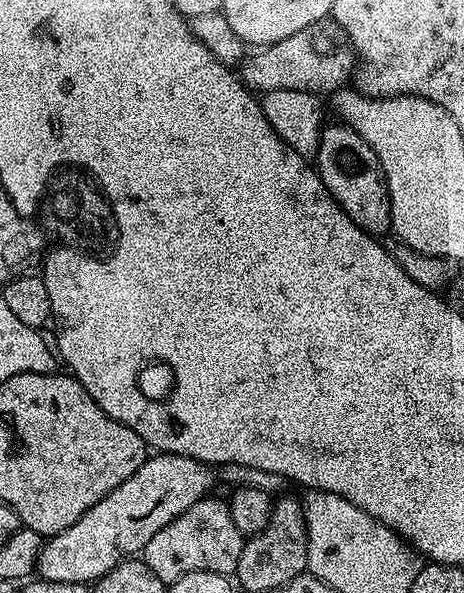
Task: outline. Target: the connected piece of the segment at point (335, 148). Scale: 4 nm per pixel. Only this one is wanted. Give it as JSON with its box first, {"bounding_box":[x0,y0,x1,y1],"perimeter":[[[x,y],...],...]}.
{"bounding_box":[315,123,393,235],"perimeter":[[[344,123],[336,124],[326,124],[321,130],[321,142],[315,158],[316,171],[339,207],[362,231],[374,235],[388,234],[393,207],[379,159],[354,129]]]}

